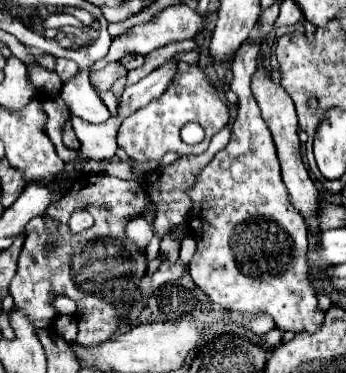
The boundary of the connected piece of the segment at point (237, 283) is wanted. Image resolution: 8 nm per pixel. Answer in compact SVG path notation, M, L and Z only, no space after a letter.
M259 24L251 30L249 38L243 42L239 52L231 62L233 82L231 90L239 98L239 114L231 126L229 144L215 154L215 158L203 168L197 176L195 186L189 196L193 200L193 212L189 216L189 230L197 240L195 258L189 262L189 274L193 282L219 306L227 310L237 310L245 314L261 314L267 312L273 316L275 324L281 330L291 332L315 332L321 328L325 320L325 310L321 310L317 302L317 292L309 280L309 264L307 264L307 238L309 230L303 216L291 206L287 188L281 180L279 160L275 154L275 144L267 124L261 118L259 106L251 94L251 76L257 70L257 56L261 50L263 34L259 32Z

